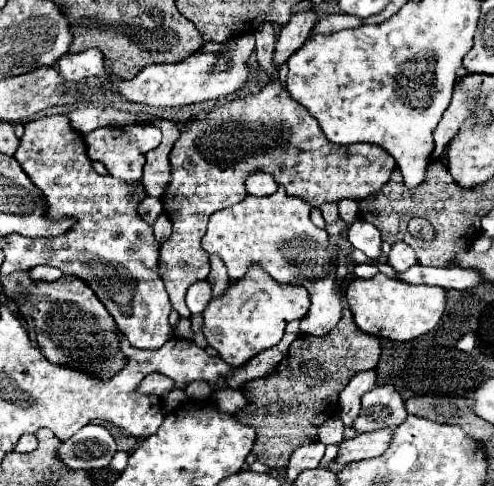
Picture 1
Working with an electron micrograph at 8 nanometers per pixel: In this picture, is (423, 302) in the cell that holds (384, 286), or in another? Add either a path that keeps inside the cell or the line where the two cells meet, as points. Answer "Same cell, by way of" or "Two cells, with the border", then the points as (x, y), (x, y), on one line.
Same cell, by way of (405, 303)

